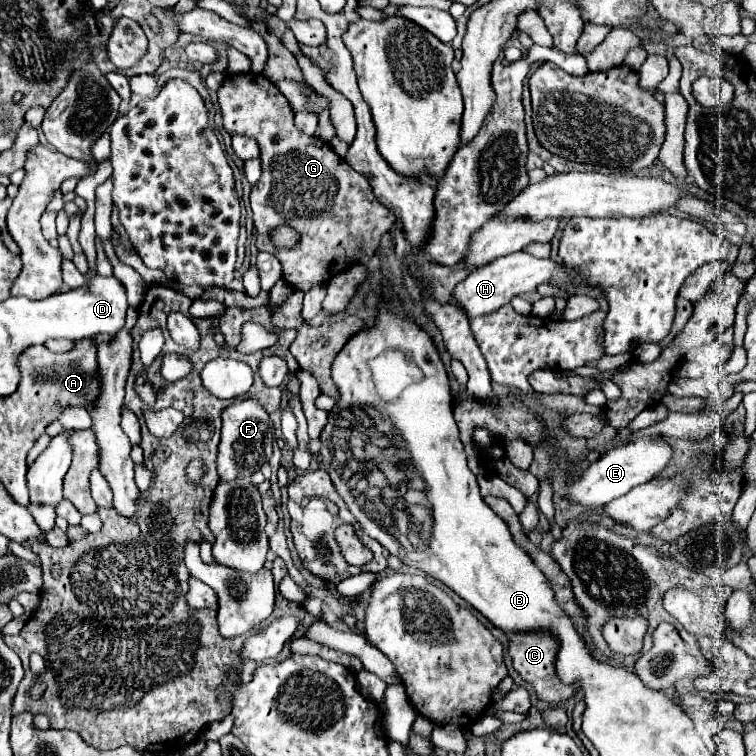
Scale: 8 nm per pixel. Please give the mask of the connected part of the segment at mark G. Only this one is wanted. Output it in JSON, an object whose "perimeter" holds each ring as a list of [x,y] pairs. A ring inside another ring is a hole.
{"perimeter":[[[249,72],[249,74],[227,76],[219,90],[225,92],[225,96],[219,92],[223,102],[223,112],[221,112],[223,128],[231,136],[243,134],[259,142],[263,176],[253,186],[249,196],[253,222],[257,228],[257,248],[271,252],[279,258],[279,262],[283,264],[283,278],[287,280],[287,284],[305,292],[315,284],[329,282],[335,274],[343,272],[345,268],[371,258],[379,246],[381,236],[391,230],[397,218],[393,216],[393,212],[389,212],[383,204],[377,202],[365,176],[349,168],[349,164],[343,158],[339,158],[325,140],[301,134],[295,128],[293,110],[289,102],[271,82],[267,82],[267,78],[263,78],[263,74]],[[277,224],[291,224],[301,234],[299,250],[275,250],[275,246],[269,240],[269,230],[275,228]]]}

